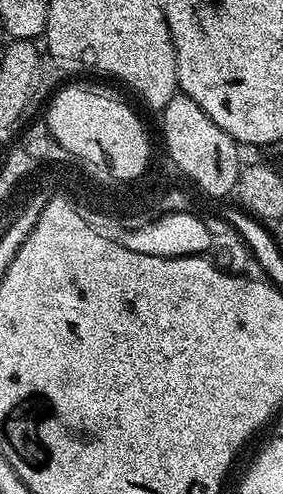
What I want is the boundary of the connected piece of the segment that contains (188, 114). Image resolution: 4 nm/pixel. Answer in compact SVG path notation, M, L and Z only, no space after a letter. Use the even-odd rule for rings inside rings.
M176 94L169 98L169 102L161 109L163 116L163 134L161 144L171 144L172 155L175 160L186 168L187 172L194 176L199 183L196 189L207 196L227 196L236 191L239 183L241 163L239 164L240 145L193 98L182 94Z

